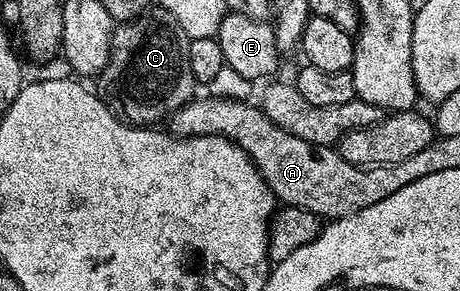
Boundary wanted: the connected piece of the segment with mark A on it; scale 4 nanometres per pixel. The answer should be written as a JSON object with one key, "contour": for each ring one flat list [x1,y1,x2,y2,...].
{"contour":[[196,99,173,113,170,131,177,137,222,135,231,139,250,156,281,204,301,207,324,221,350,217,390,197,390,193,398,193,398,189,418,181,422,174,422,159,418,155,391,167,361,169,350,165,335,146,319,147,304,141,286,129,276,127,259,106,251,107,240,99]]}

